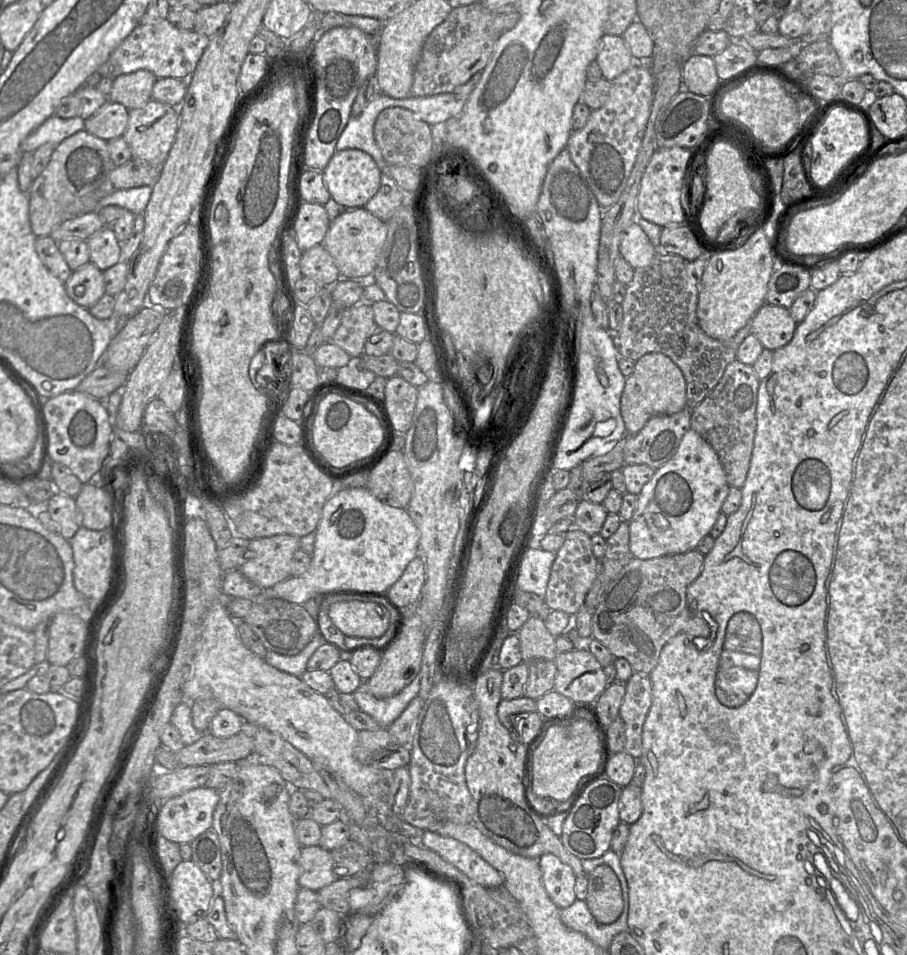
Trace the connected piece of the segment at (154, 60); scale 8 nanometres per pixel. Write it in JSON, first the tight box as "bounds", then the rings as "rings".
{"bounds":[99,19,210,80],"rings":[[[167,19],[158,22],[141,22],[131,34],[111,53],[109,59],[99,68],[102,77],[115,79],[120,75],[145,69],[151,71],[157,79],[177,78],[188,80],[210,42],[210,38],[195,30],[181,30],[176,28]]]}

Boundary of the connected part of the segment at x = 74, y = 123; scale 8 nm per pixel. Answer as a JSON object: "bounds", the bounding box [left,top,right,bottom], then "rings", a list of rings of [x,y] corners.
{"bounds":[21,115,85,153],"rings":[[[53,115],[23,140],[21,150],[23,153],[32,152],[45,143],[58,145],[82,130],[85,130],[85,120],[82,117],[62,119]]]}

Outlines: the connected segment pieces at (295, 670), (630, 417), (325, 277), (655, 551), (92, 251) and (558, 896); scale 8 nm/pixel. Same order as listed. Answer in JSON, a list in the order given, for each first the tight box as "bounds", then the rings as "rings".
[{"bounds":[264,632,325,677],"rings":[[[319,632],[316,633],[307,646],[297,655],[286,656],[273,651],[267,651],[264,660],[266,663],[280,671],[296,677],[301,677],[307,670],[307,663],[311,656],[325,642],[325,639]]]},{"bounds":[621,352,686,435],"rings":[[[651,352],[635,362],[621,396],[621,415],[628,435],[636,435],[654,416],[671,415],[685,408],[686,381],[681,369],[671,358],[663,353]]]},{"bounds":[300,244,340,288],"rings":[[[321,244],[302,253],[300,269],[303,276],[312,278],[320,287],[332,288],[339,280],[340,273],[334,259]]]},{"bounds":[629,428,730,559],"rings":[[[692,428],[688,429],[684,433],[673,457],[655,470],[651,480],[649,480],[643,486],[641,492],[638,494],[636,509],[632,515],[631,520],[629,521],[630,551],[632,555],[639,559],[651,559],[667,555],[682,554],[691,550],[695,550],[700,541],[710,533],[712,527],[714,526],[718,515],[721,512],[721,506],[728,495],[729,487],[730,485],[728,484],[726,474],[713,447]]]},{"bounds":[87,226,121,271],"rings":[[[105,226],[87,239],[90,262],[105,271],[121,260],[121,244],[111,226]]]},{"bounds":[538,853,576,909],"rings":[[[552,853],[538,859],[542,882],[550,899],[560,909],[565,909],[576,900],[576,875],[572,868]]]}]

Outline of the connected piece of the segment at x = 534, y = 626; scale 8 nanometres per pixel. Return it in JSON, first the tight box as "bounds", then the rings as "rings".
{"bounds":[519,615,558,662],"rings":[[[531,615],[519,629],[523,662],[554,660],[558,655],[555,640],[556,637],[547,630],[544,621]]]}

